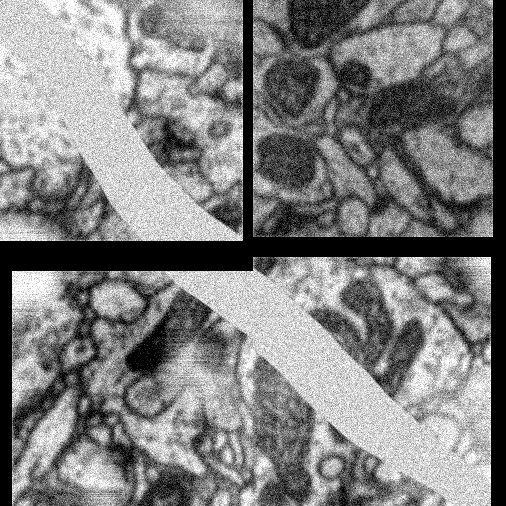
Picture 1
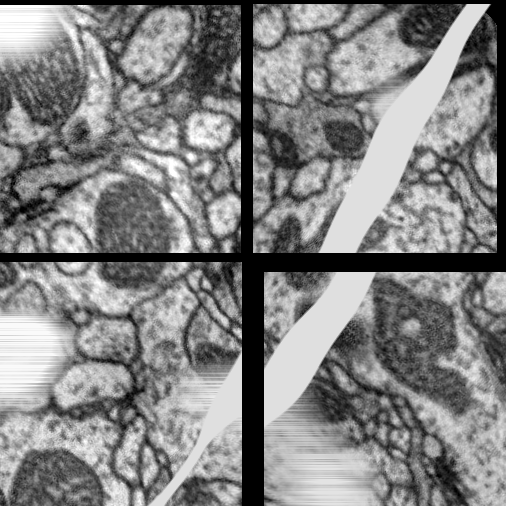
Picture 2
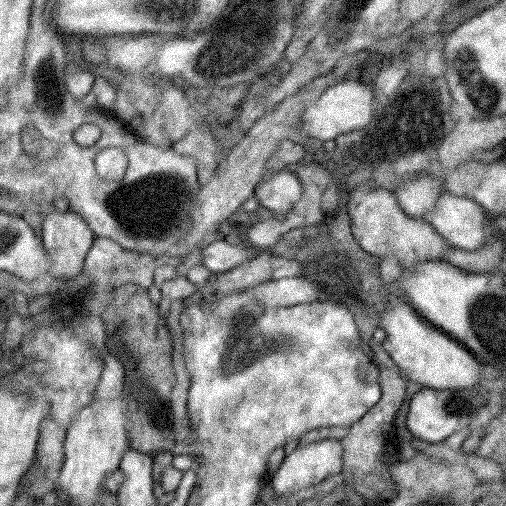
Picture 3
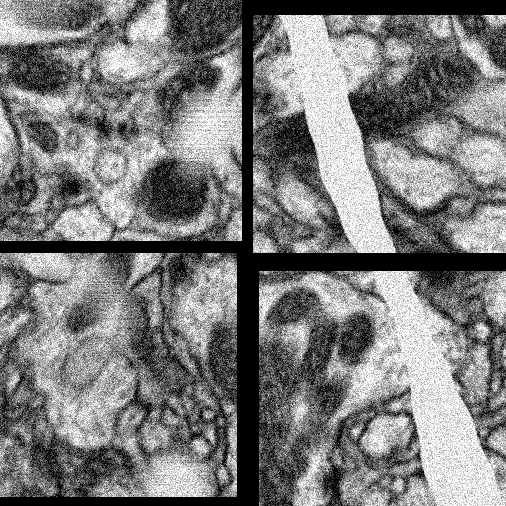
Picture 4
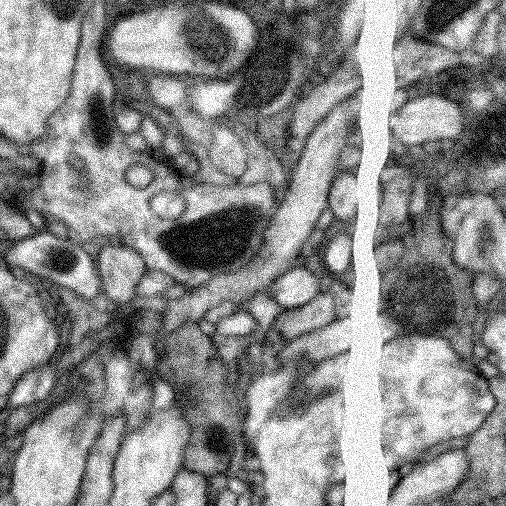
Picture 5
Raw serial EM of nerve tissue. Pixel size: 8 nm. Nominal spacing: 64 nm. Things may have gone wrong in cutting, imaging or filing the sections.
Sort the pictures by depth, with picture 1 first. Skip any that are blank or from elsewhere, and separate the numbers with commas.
1, 4, 2, 3, 5

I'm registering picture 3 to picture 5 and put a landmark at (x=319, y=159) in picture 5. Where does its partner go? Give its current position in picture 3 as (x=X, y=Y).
(x=255, y=150)

